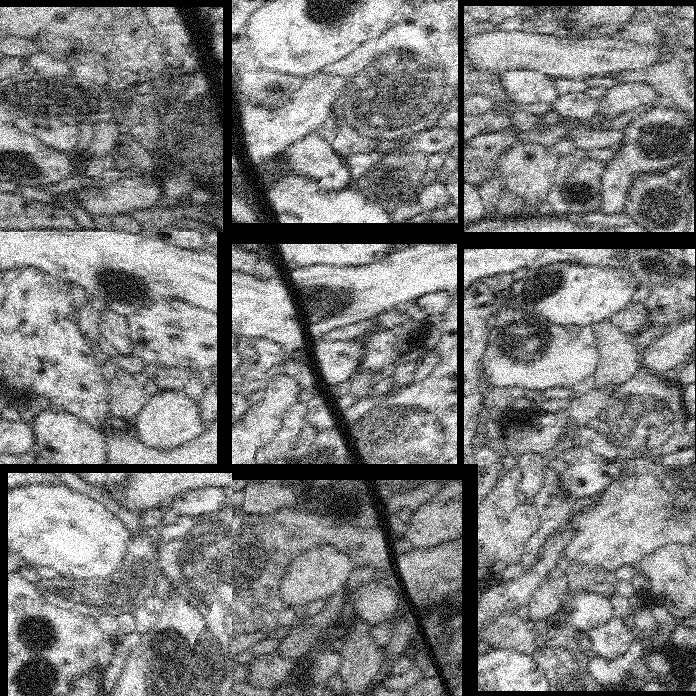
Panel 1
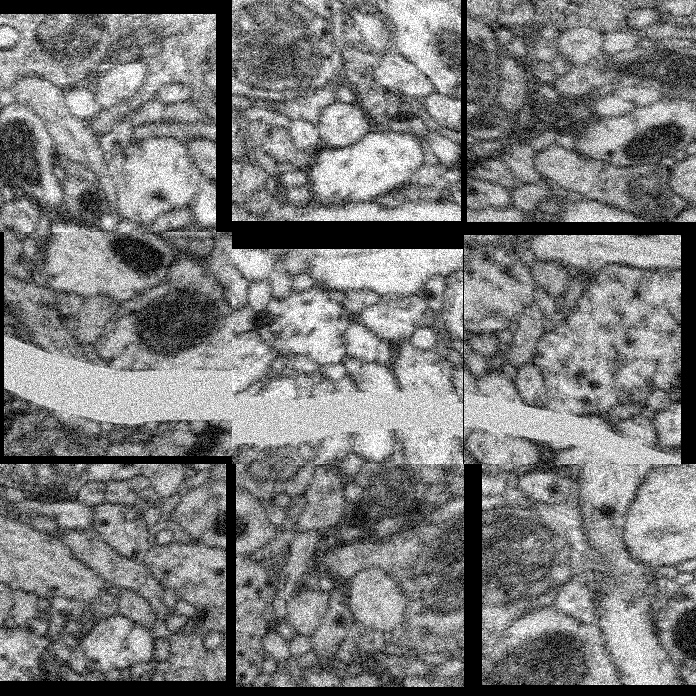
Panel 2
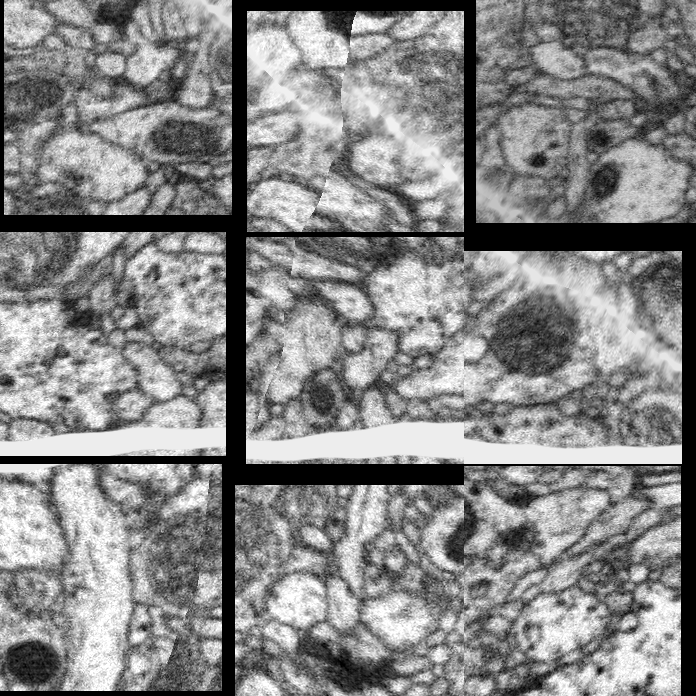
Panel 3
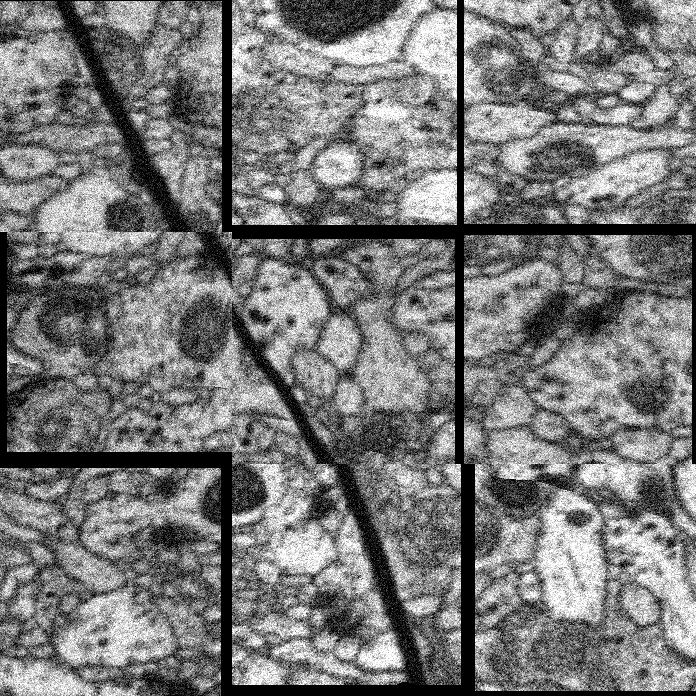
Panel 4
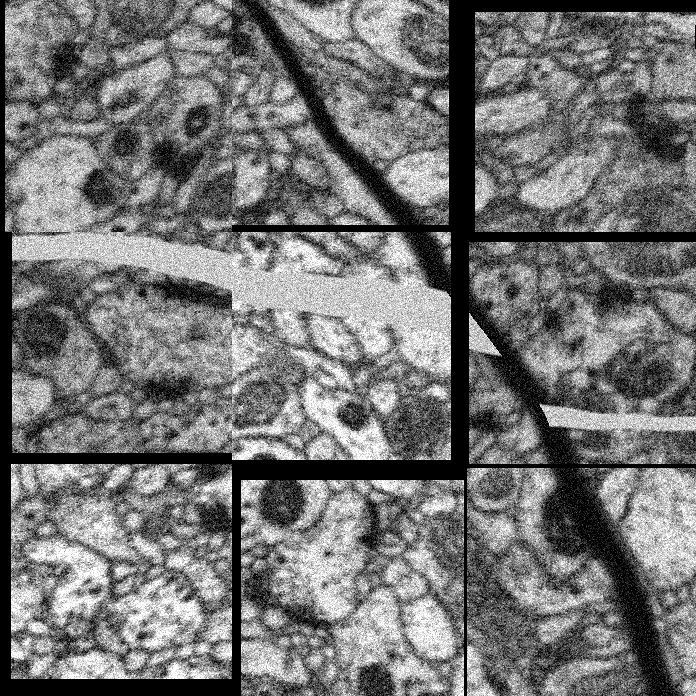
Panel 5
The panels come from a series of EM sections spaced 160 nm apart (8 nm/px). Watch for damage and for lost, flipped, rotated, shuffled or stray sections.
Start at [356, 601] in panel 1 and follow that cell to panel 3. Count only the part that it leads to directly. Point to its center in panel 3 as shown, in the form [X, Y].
[401, 620]

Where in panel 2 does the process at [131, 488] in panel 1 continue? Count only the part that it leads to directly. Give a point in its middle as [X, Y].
[425, 381]

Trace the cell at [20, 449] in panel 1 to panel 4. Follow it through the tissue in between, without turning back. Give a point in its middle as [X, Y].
[646, 446]

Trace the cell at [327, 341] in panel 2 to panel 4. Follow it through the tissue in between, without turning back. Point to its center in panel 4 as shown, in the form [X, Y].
[286, 307]

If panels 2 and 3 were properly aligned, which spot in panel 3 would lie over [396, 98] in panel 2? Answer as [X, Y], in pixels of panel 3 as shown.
[292, 151]

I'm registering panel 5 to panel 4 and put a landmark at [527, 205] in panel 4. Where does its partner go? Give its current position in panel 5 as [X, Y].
[503, 202]

